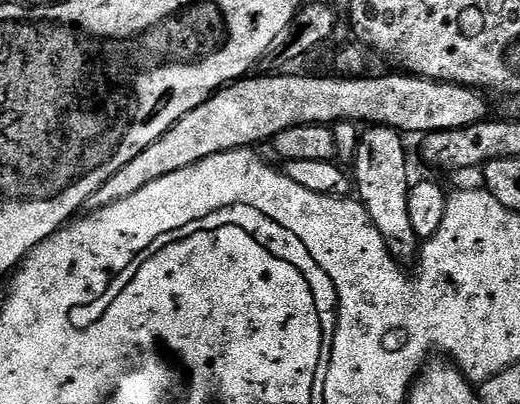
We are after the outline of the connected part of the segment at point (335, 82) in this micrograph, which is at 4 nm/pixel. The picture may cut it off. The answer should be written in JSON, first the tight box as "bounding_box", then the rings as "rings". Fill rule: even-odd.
{"bounding_box":[86,71,488,211],"rings":[[[406,71],[394,72],[384,77],[248,75],[225,85],[209,100],[201,103],[201,107],[193,107],[189,115],[181,115],[181,119],[177,119],[177,123],[173,123],[173,127],[169,127],[161,139],[149,143],[141,155],[133,155],[133,159],[129,159],[121,171],[113,171],[113,175],[109,175],[109,179],[105,179],[105,183],[101,183],[101,187],[89,195],[86,208],[94,211],[109,207],[121,199],[129,199],[129,195],[153,183],[153,179],[165,179],[165,175],[193,167],[193,163],[201,163],[201,159],[209,155],[259,147],[262,141],[270,142],[281,131],[298,125],[330,127],[337,121],[353,121],[368,126],[384,125],[404,135],[426,135],[469,127],[478,121],[488,120],[488,98],[480,90],[470,89],[468,85],[417,77]]]}

